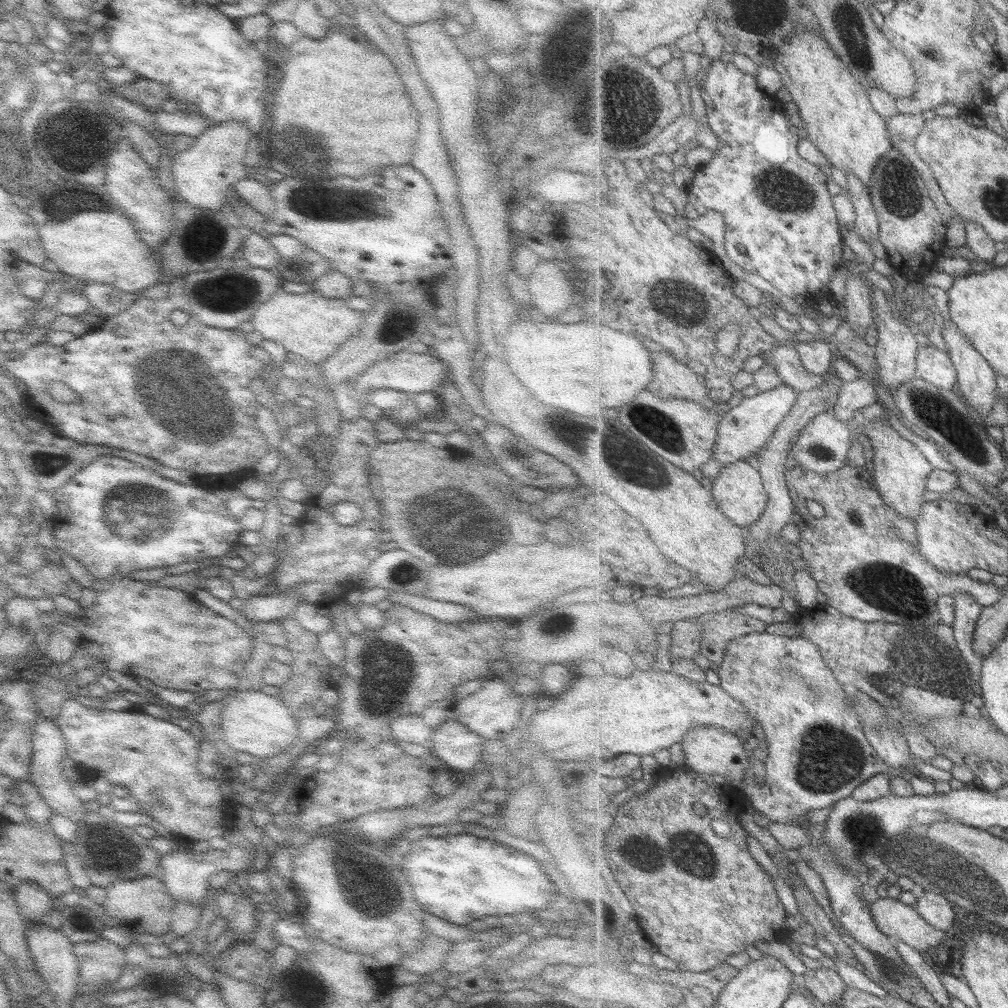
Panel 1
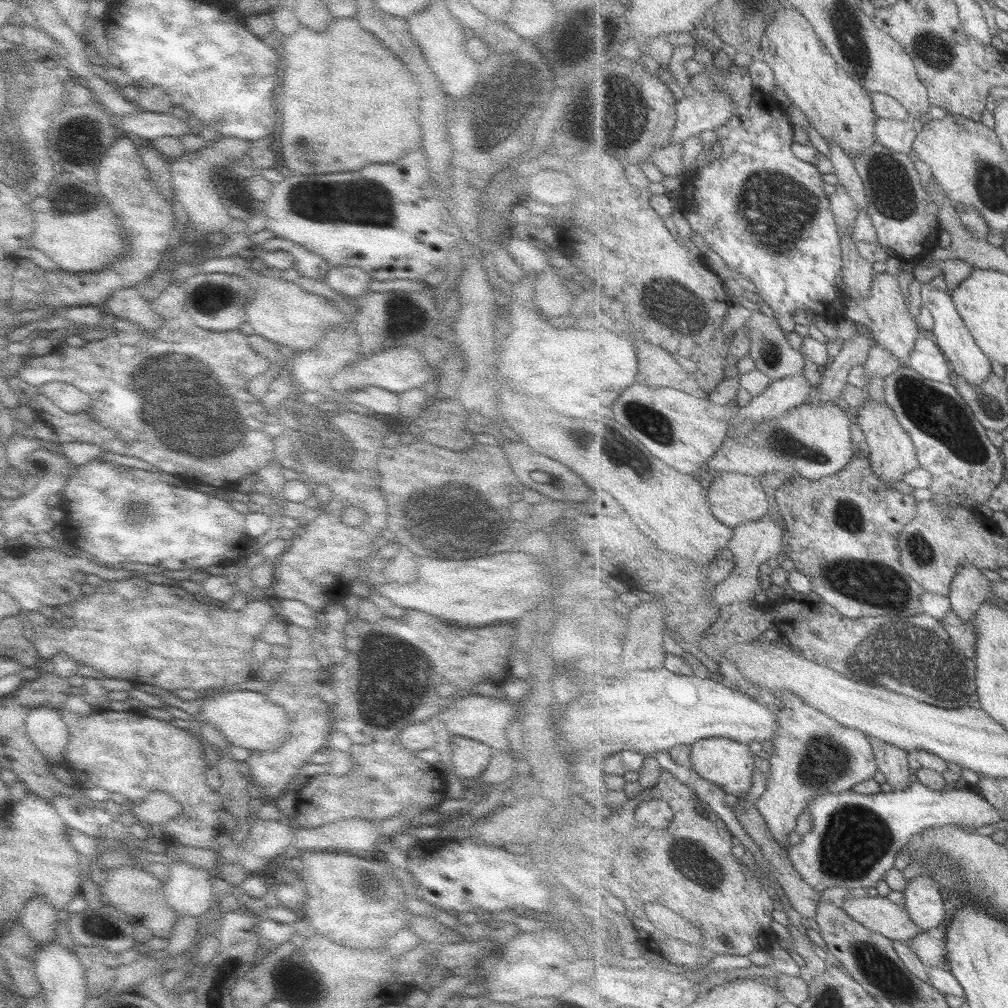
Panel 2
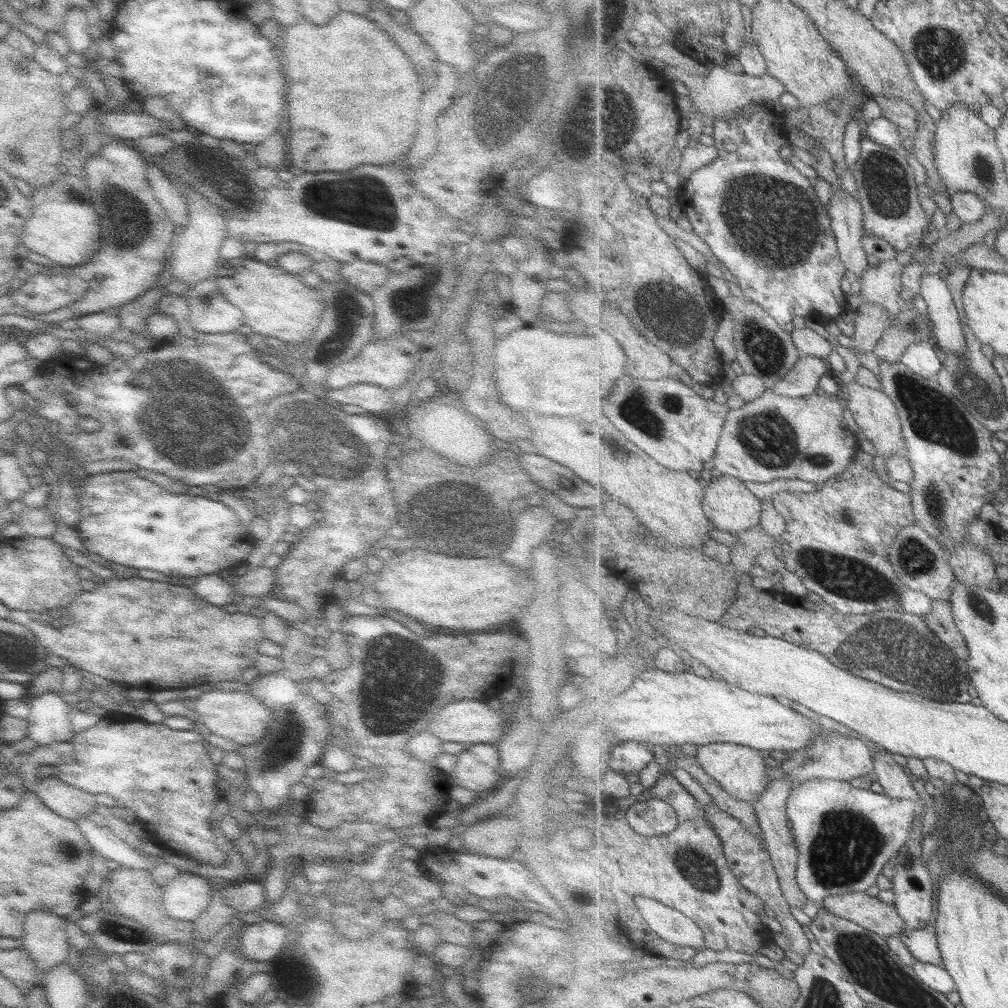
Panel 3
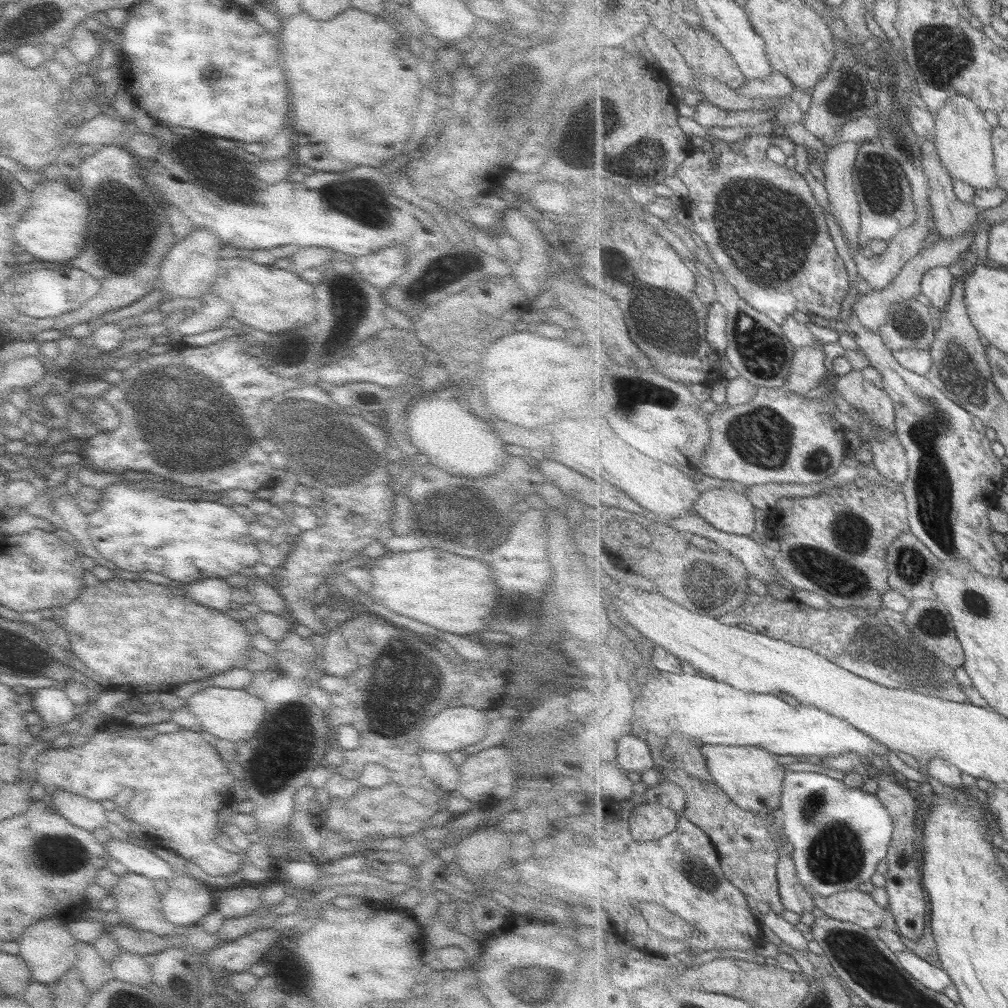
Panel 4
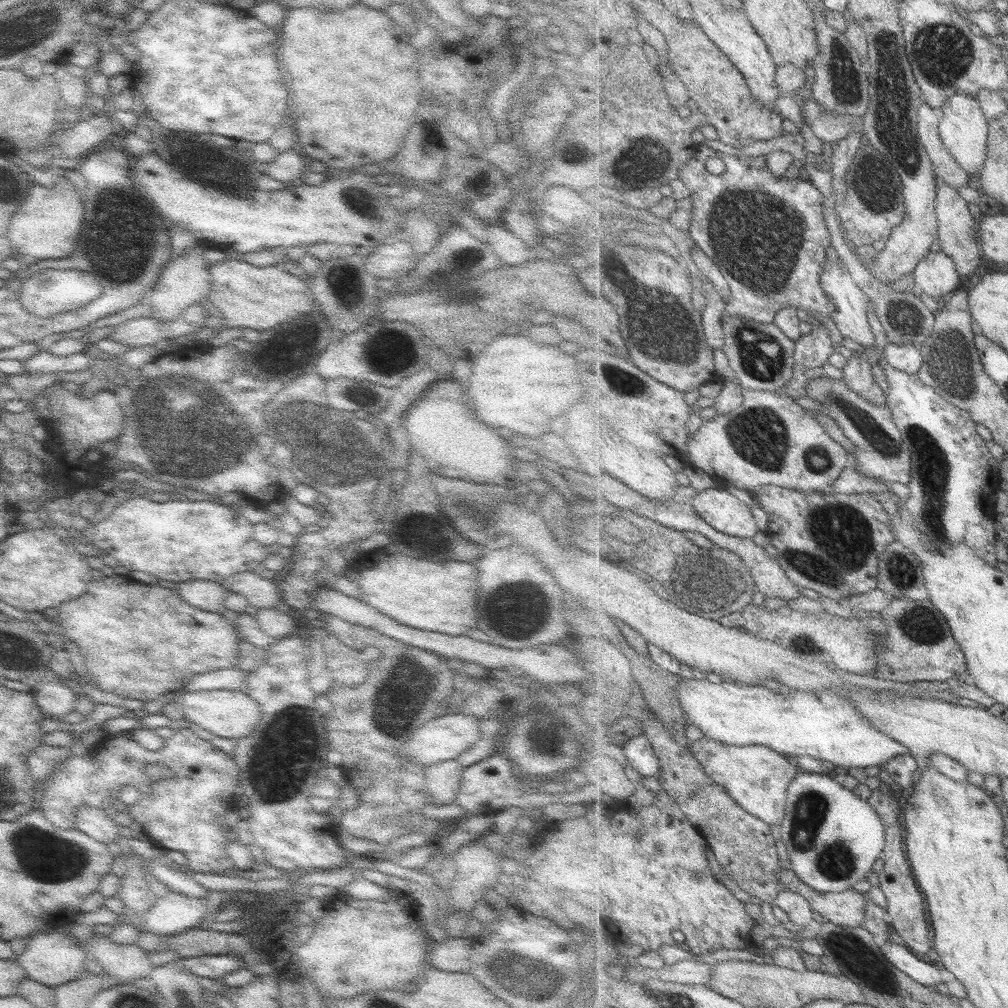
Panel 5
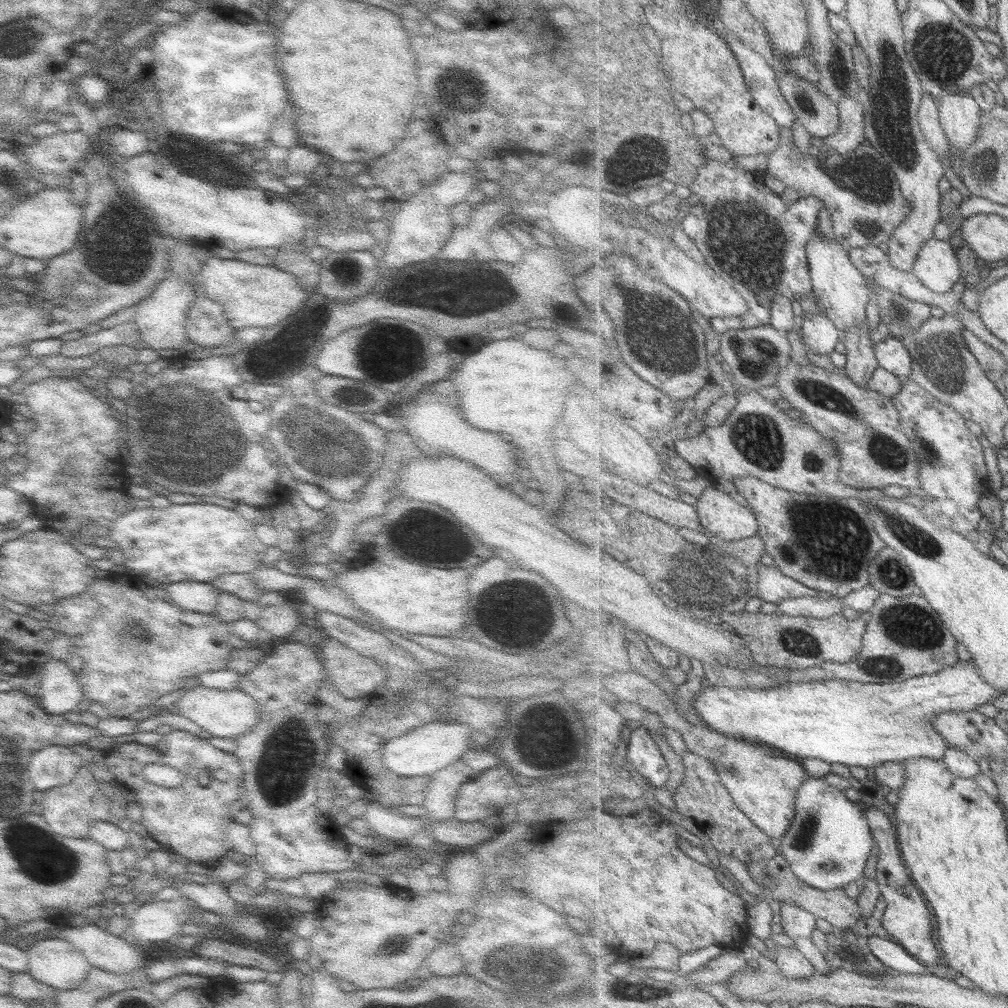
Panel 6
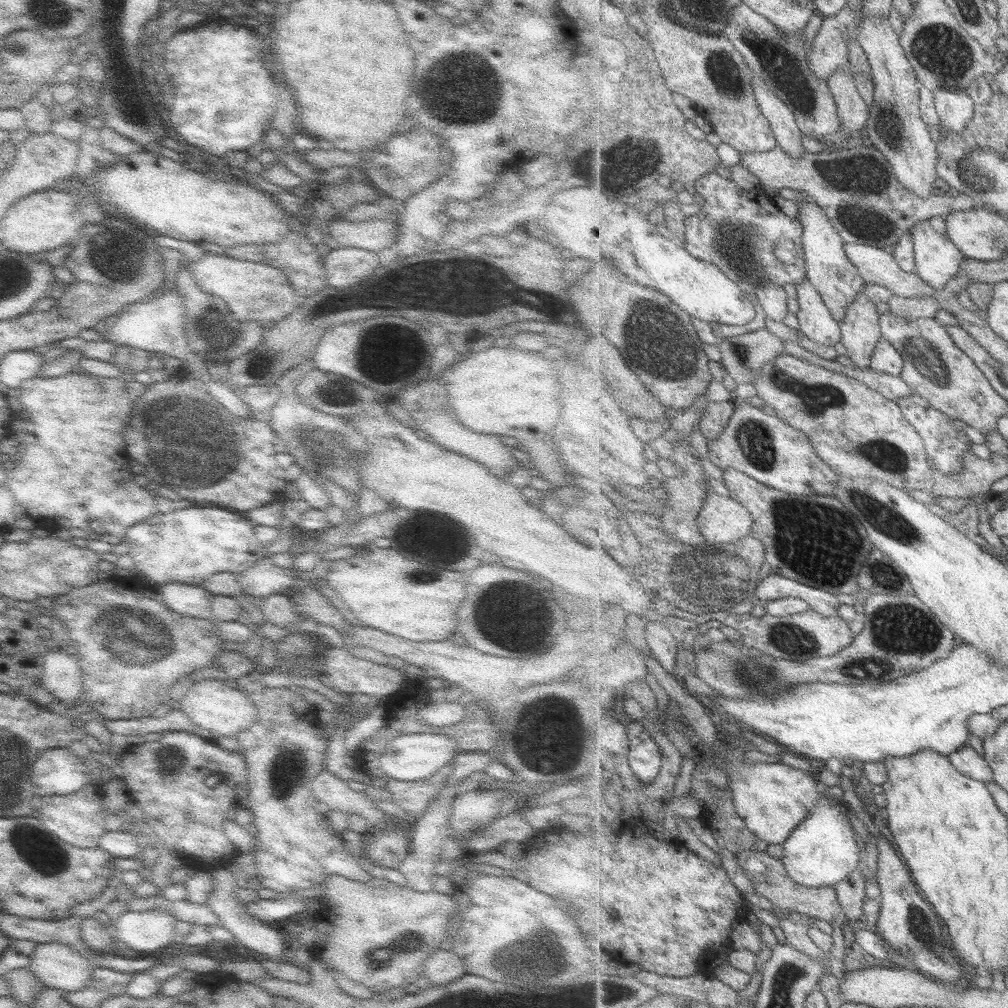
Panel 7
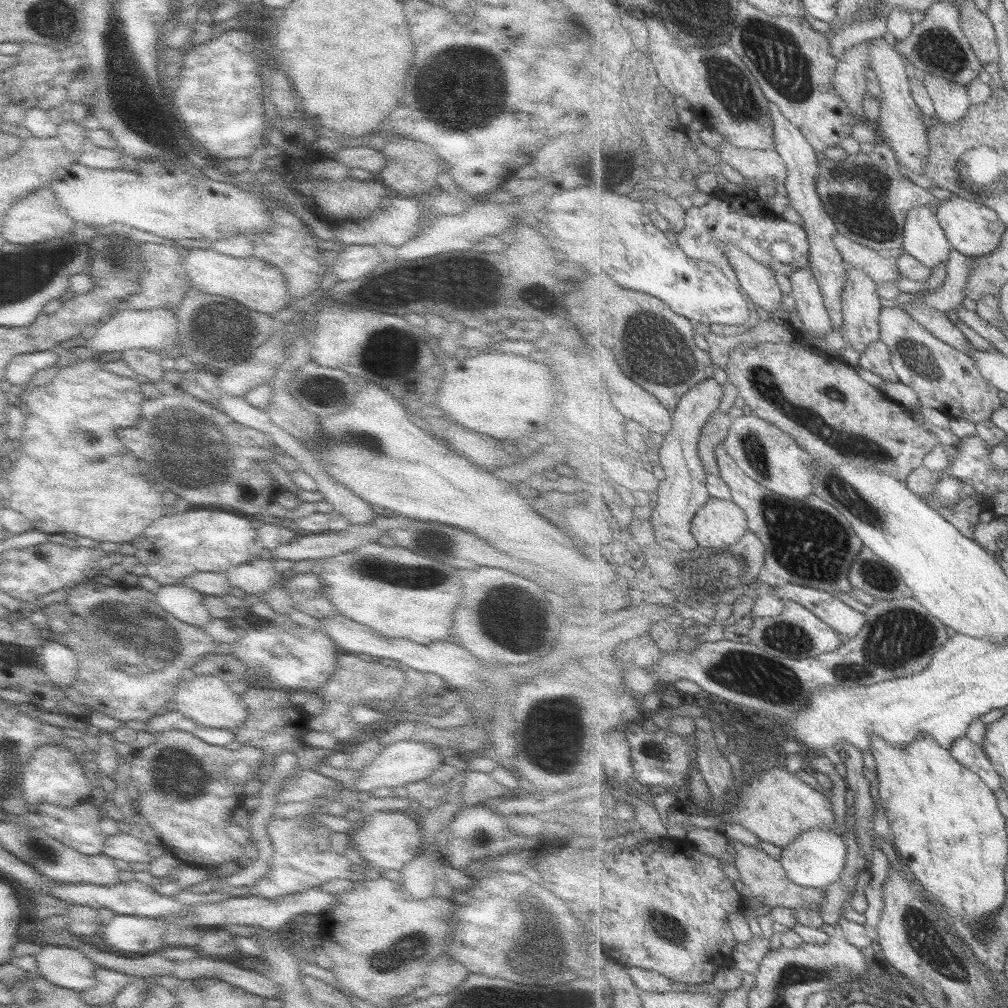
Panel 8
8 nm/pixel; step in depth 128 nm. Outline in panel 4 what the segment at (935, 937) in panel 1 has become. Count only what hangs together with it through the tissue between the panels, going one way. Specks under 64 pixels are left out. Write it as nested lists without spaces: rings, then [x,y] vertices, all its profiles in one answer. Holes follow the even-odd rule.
[[[859,889],[838,892],[829,897],[815,896],[814,901],[816,902],[817,908],[825,915],[836,918],[837,920],[858,924],[865,930],[885,927],[883,922],[885,922],[885,916],[888,915],[889,911],[887,908],[883,908],[883,906],[877,904],[873,900],[873,896],[870,896],[869,893],[862,892]]]

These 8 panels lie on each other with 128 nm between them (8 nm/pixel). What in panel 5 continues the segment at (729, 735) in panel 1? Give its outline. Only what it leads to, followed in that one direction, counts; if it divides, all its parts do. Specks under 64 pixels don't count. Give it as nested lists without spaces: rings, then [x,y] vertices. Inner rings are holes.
[[[708,737],[691,742],[691,752],[703,765],[704,771],[749,814],[760,818],[767,826],[779,826],[786,818],[789,786],[800,773],[799,765],[792,758],[784,757],[774,749],[760,745],[727,745]]]

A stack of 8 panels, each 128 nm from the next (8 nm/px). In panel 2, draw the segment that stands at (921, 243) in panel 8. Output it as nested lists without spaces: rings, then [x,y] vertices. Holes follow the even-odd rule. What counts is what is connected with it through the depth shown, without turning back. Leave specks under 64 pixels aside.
[[[929,282],[921,287],[922,304],[930,311],[934,320],[931,331],[937,339],[939,349],[942,350],[950,362],[953,375],[970,381],[970,384],[981,386],[991,376],[993,366],[991,366],[990,358],[983,353],[983,350],[976,344],[974,337],[970,334],[966,321],[962,319],[957,304],[954,303],[954,297],[950,295],[950,292],[945,293],[931,288]]]

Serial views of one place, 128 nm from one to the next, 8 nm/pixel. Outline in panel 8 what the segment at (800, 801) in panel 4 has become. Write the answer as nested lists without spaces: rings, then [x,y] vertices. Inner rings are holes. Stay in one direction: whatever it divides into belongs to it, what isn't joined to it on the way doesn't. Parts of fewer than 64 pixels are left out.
[[[833,830],[803,832],[795,842],[782,849],[781,864],[795,884],[807,888],[825,889],[841,878],[846,870],[847,844],[845,838]]]

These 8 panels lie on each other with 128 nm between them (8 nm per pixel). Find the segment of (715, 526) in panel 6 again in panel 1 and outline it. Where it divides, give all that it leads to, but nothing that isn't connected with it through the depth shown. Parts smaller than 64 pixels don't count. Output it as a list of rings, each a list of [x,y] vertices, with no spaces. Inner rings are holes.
[[[737,461],[735,464],[723,467],[720,475],[710,485],[721,512],[728,519],[734,520],[736,525],[748,528],[766,511],[769,497],[762,481],[762,473],[748,461]]]

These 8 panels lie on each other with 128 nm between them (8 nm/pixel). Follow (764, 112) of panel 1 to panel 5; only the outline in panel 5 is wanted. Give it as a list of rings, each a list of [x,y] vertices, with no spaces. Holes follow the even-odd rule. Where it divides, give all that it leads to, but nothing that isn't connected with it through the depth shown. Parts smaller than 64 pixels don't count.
[[[700,144],[698,154],[682,168],[679,179],[690,191],[693,215],[689,226],[691,242],[723,270],[723,276],[732,290],[732,299],[727,304],[722,323],[725,318],[735,314],[745,320],[771,324],[778,312],[788,306],[806,310],[814,316],[831,318],[836,311],[836,304],[822,287],[823,269],[829,261],[827,248],[832,246],[826,224],[825,199],[807,177],[800,175],[794,179],[785,179],[774,176],[767,167],[765,155],[725,155]],[[715,157],[725,164],[721,175],[713,175],[705,168],[705,162]]]

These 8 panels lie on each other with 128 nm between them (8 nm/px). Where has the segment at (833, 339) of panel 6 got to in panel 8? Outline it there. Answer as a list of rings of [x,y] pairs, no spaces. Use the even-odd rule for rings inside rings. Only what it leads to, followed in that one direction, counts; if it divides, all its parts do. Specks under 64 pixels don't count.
[[[810,267],[799,269],[789,277],[791,296],[795,300],[798,317],[808,332],[827,336],[833,329],[830,313],[827,310],[822,289]]]

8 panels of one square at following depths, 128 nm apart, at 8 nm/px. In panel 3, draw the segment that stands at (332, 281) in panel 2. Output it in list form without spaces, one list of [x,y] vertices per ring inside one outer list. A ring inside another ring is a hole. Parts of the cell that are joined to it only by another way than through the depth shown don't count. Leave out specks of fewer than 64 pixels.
[[[354,259],[349,263],[343,263],[343,266],[337,268],[337,271],[338,276],[351,287],[368,294],[387,280],[389,269],[385,269],[383,265],[369,261],[359,262]]]

